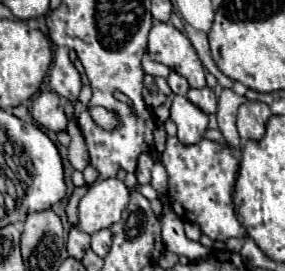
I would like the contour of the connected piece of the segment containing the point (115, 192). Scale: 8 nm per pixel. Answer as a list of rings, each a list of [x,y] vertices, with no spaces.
[[[107,178],[89,188],[79,202],[77,228],[95,234],[101,228],[111,228],[121,220],[121,212],[129,204],[129,188],[119,178]]]

